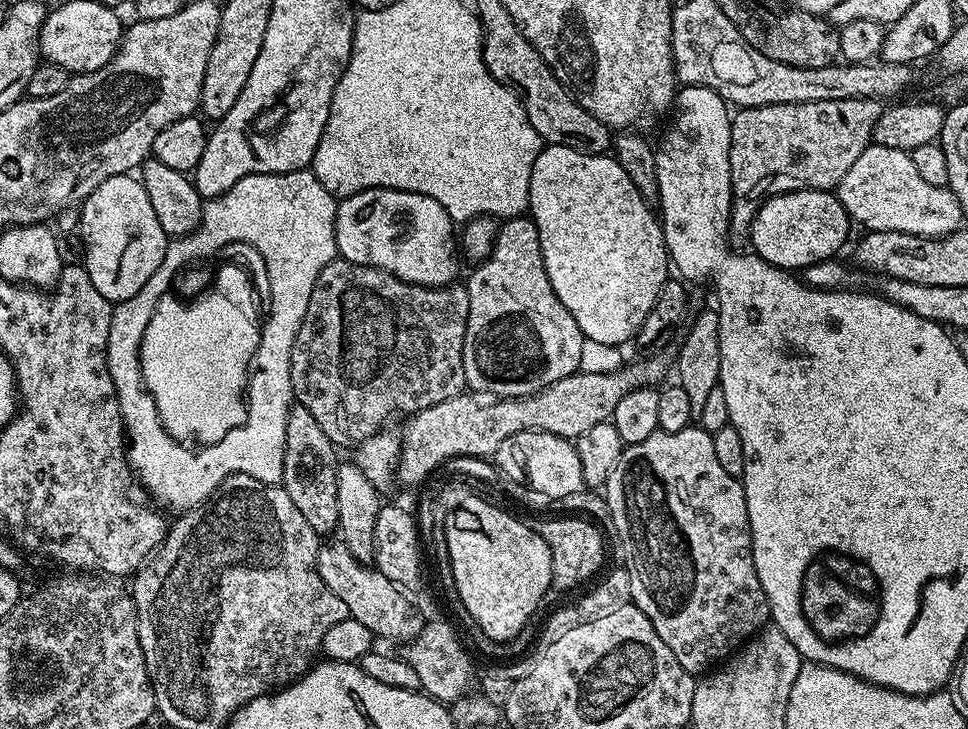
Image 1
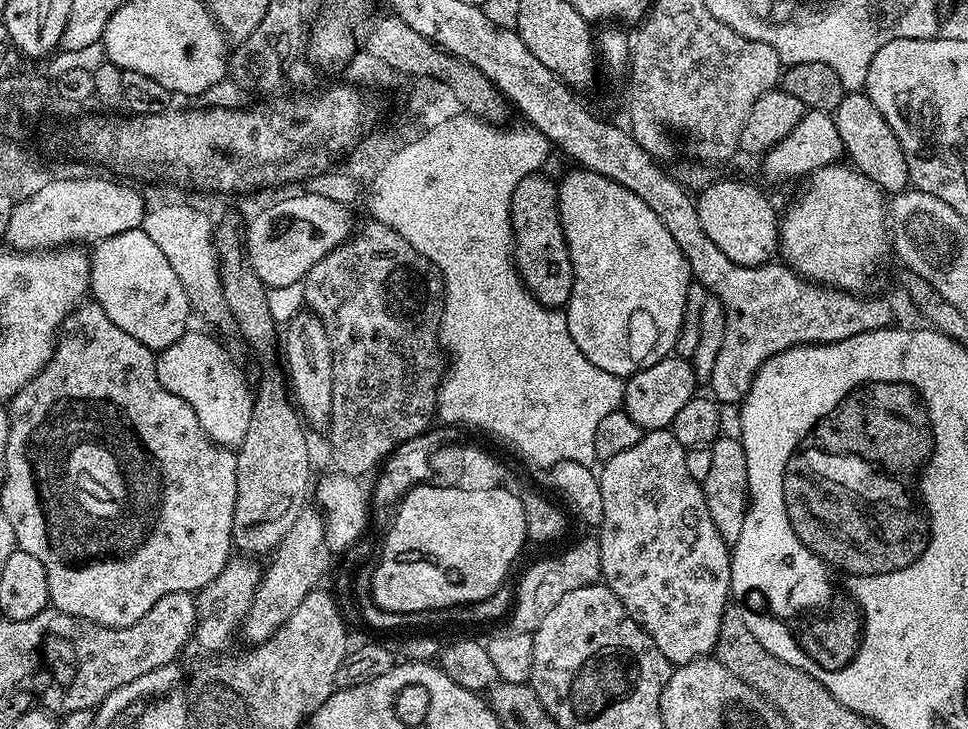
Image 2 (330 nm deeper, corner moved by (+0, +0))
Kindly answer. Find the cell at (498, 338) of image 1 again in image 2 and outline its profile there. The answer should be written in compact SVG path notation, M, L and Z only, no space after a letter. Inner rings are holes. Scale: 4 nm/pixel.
M543 171L532 172L518 186L512 195L512 242L516 273L527 286L532 297L547 308L563 309L568 303L574 286L574 270L566 234L562 230L558 210L557 181L544 176Z

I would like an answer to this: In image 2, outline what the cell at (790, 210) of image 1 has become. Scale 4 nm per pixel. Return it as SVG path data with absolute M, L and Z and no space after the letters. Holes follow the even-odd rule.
M713 179L711 186L695 197L698 210L698 222L702 222L702 230L730 258L730 262L738 262L742 266L758 266L769 263L777 255L780 246L780 221L778 212L772 209L772 204L752 184L743 184L740 180Z

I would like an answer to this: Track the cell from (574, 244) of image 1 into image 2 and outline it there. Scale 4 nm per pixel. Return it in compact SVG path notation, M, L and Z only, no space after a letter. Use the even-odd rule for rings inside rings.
M583 166L577 167L575 170L577 172L566 173L564 181L561 179L558 184L560 221L562 222L562 230L566 234L572 269L574 270L574 286L566 305L570 338L574 338L574 346L578 346L578 350L582 350L582 354L586 354L586 358L590 358L590 362L594 362L594 366L598 366L598 370L606 370L606 374L627 378L640 368L654 366L654 362L666 358L675 349L678 330L682 326L682 318L686 310L686 294L694 283L692 271L682 254L682 250L678 250L678 242L674 242L670 230L666 230L666 226L662 226L662 218L658 218L658 214L654 214L654 210L650 210L650 206L646 206L646 202L642 202L642 198L638 198L638 194L626 190L626 186L622 186L602 174L589 172Z

